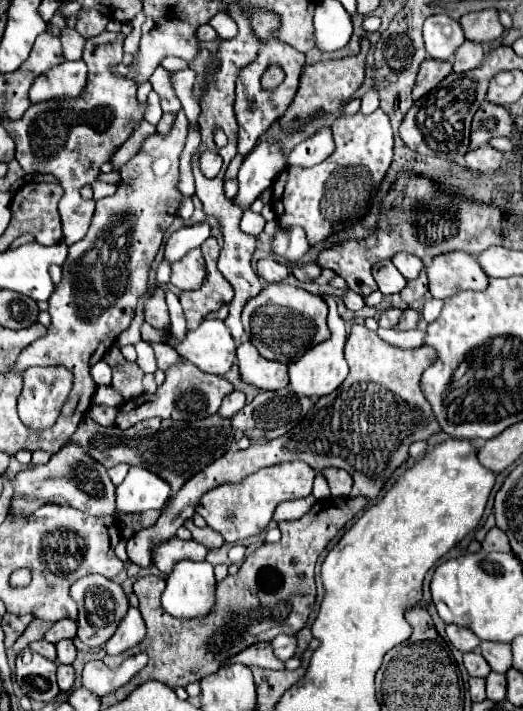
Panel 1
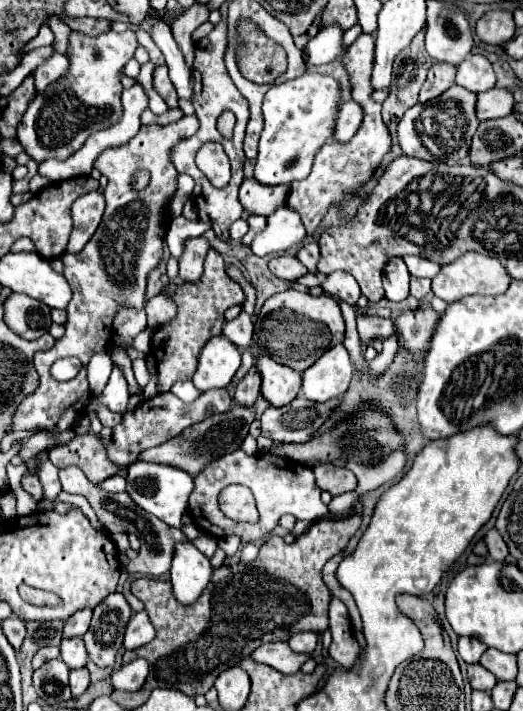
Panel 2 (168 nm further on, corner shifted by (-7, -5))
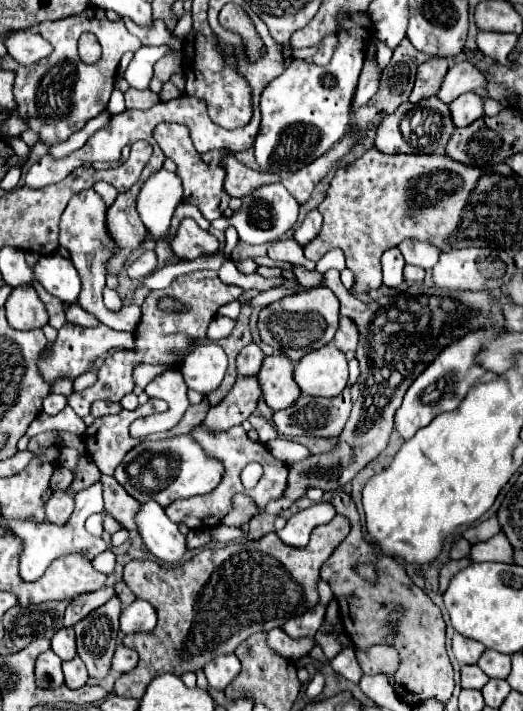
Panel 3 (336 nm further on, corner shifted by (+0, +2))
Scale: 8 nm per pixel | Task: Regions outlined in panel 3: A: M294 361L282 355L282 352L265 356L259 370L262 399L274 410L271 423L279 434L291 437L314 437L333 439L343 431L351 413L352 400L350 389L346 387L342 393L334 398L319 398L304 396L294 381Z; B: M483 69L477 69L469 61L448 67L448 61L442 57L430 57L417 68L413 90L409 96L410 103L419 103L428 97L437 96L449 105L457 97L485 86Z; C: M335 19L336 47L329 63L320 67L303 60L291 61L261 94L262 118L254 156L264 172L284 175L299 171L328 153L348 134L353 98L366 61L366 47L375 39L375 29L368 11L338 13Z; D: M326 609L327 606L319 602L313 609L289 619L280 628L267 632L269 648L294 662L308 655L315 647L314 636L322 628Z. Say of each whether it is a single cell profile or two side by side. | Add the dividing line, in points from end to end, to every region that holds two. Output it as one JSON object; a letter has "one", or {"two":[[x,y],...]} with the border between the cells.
{"A":{"two":[[302,395],[286,408],[274,411]]},"B":{"two":[[448,67],[441,81],[436,95]]},"C":"one","D":{"two":[[279,628],[293,638],[302,636],[313,637]]}}

